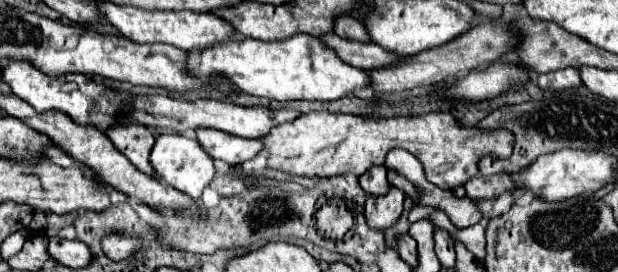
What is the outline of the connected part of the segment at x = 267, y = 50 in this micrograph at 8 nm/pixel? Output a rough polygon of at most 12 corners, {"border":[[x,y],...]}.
{"border":[[247,37],[189,51],[203,81],[277,101],[371,85],[319,37]]}

